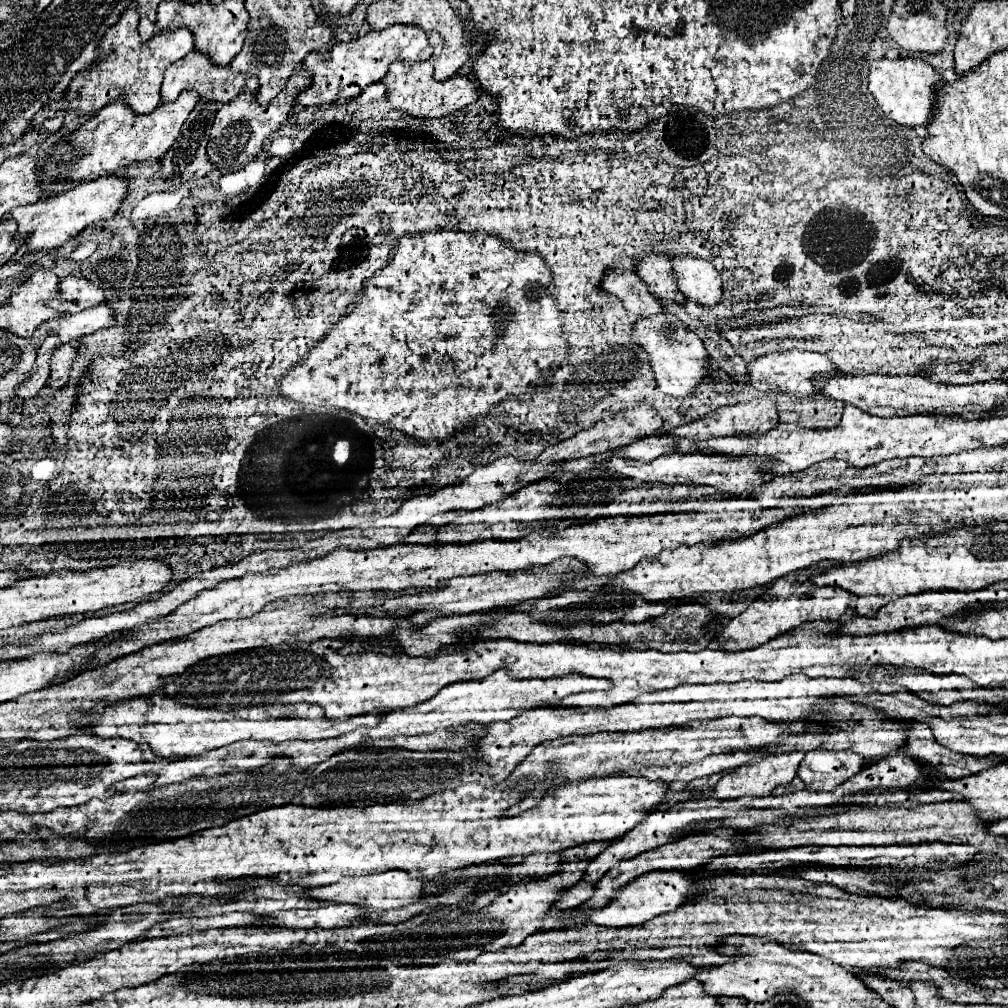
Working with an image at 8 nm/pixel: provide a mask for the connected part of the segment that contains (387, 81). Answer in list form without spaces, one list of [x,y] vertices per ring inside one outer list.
[[[436,32],[428,34],[430,46],[432,46],[432,58],[412,66],[406,66],[401,62],[393,62],[388,72],[381,82],[386,85],[386,98],[388,102],[400,110],[400,112],[408,112],[412,116],[420,116],[424,112],[444,112],[444,104],[446,104],[446,114],[448,110],[460,110],[464,106],[472,106],[474,102],[486,102],[486,96],[480,96],[478,86],[468,78],[468,76],[452,76],[444,82],[436,82],[433,77],[434,62],[436,62],[436,54],[440,54],[442,46],[440,44],[440,36],[436,36]]]

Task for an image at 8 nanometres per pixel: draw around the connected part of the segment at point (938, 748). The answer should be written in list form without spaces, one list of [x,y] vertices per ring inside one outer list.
[[[914,720],[905,723],[912,738],[908,738],[902,750],[922,764],[928,764],[926,770],[936,770],[936,774],[944,774],[946,778],[972,776],[1004,760],[996,756],[968,756],[952,752],[934,739],[931,729],[925,723]]]

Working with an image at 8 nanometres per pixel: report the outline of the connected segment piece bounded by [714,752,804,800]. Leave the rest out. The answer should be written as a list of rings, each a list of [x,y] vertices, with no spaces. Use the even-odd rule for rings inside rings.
[[[790,752],[764,756],[740,768],[734,768],[720,778],[714,788],[714,796],[718,800],[732,800],[742,796],[770,796],[776,786],[792,782],[802,758],[804,752]]]

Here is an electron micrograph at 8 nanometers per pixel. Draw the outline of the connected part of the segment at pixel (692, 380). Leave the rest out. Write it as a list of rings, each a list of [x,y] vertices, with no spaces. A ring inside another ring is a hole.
[[[660,314],[652,316],[650,320],[636,320],[634,324],[634,340],[648,352],[648,360],[652,364],[658,388],[674,398],[686,398],[696,392],[700,382],[708,380],[708,352],[704,342],[696,336],[696,332],[688,330],[682,320],[674,314]]]

